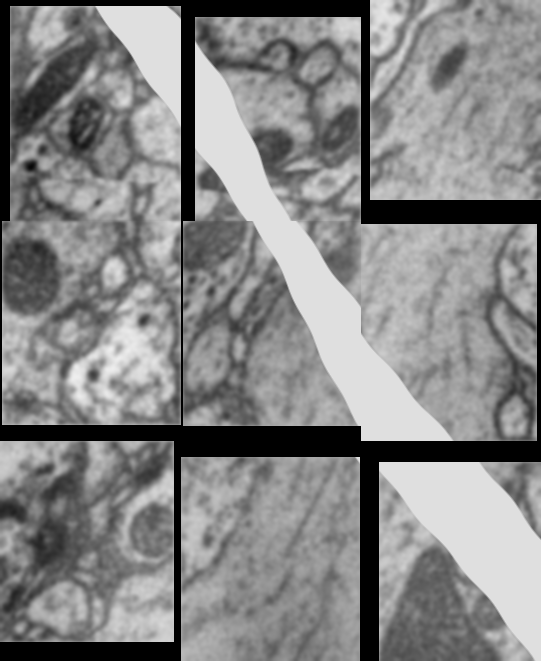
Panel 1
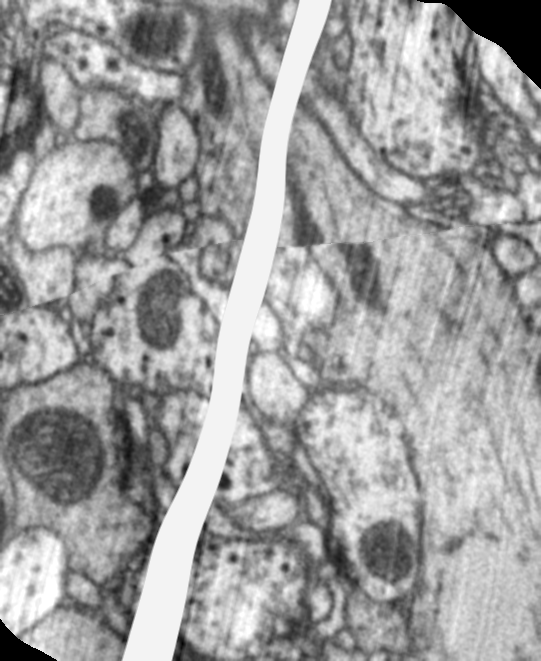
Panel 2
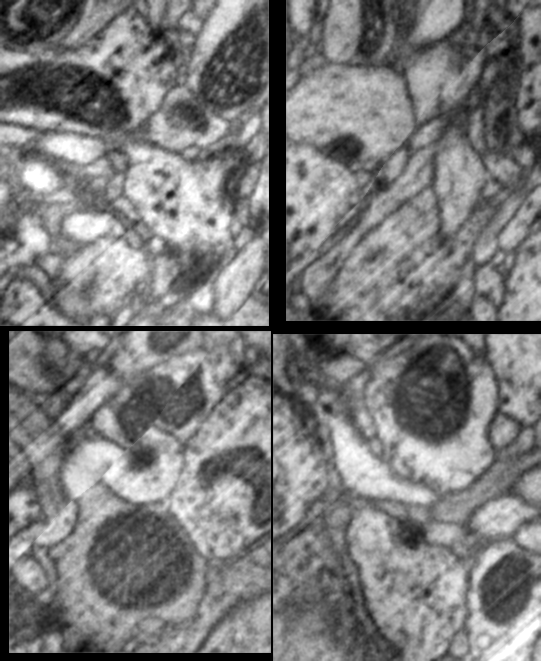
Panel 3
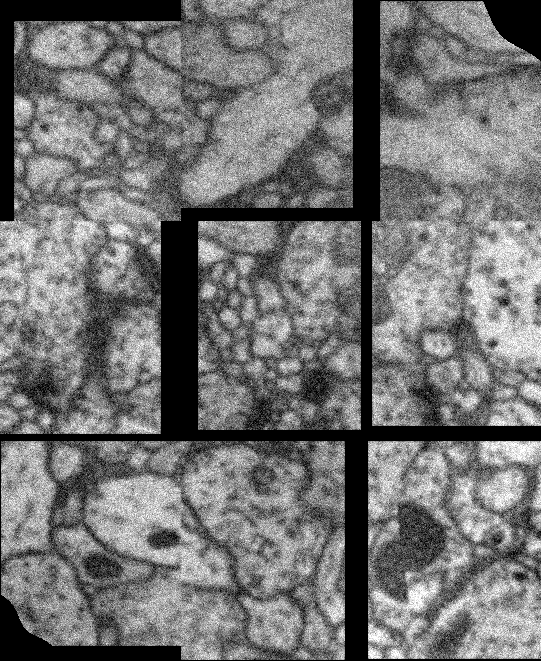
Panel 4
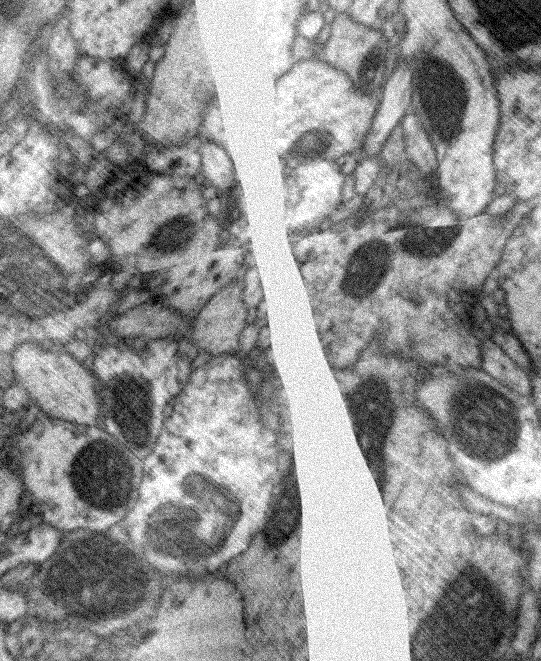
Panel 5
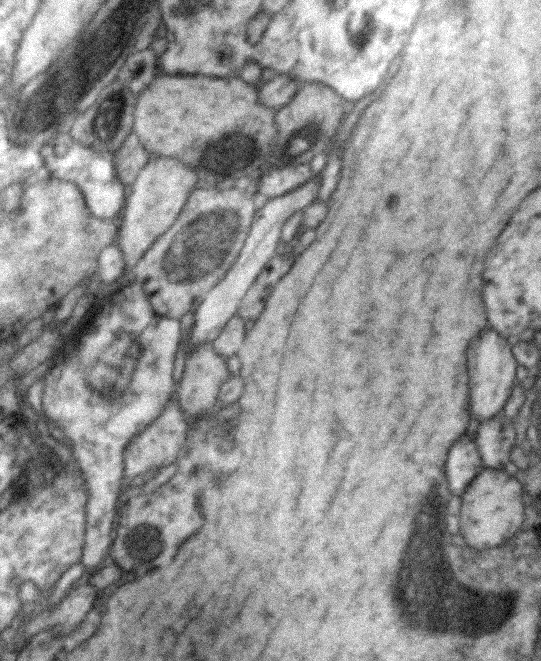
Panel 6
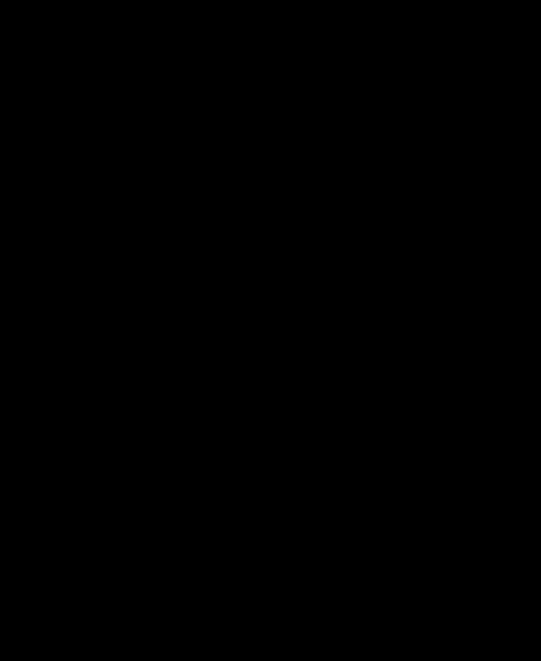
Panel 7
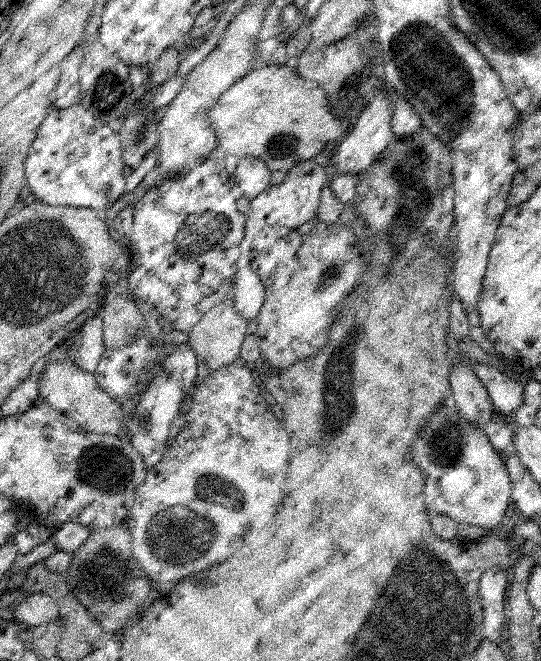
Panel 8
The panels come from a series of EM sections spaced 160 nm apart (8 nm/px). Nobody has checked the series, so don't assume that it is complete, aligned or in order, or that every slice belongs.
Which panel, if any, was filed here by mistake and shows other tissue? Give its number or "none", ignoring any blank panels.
4

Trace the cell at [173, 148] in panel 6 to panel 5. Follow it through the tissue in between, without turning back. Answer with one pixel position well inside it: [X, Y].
[313, 113]

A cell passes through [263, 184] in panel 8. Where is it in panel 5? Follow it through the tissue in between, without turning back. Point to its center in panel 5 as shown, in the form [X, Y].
[218, 165]

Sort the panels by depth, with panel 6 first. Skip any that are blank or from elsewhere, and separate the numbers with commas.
6, 1, 2, 8, 5, 3

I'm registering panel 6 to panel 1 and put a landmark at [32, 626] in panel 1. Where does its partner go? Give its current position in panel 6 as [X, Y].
[30, 638]

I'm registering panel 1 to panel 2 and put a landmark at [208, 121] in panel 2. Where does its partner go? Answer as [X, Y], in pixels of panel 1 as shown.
[403, 122]

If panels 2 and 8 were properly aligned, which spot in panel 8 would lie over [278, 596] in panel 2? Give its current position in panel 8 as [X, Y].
[59, 491]

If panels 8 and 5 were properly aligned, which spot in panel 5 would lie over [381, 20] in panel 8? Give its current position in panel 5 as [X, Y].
[386, 20]

